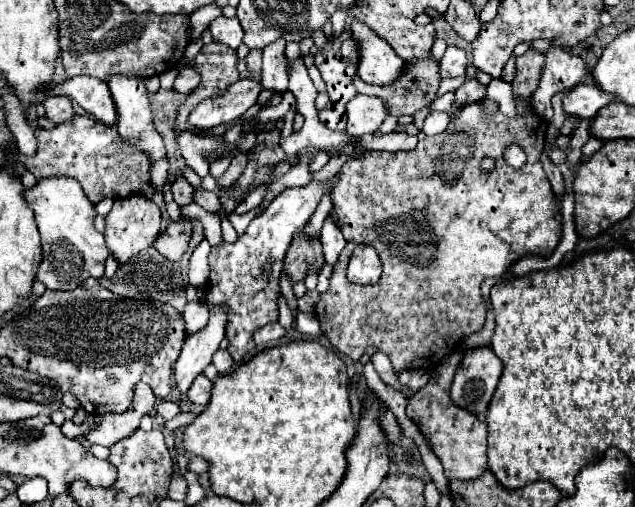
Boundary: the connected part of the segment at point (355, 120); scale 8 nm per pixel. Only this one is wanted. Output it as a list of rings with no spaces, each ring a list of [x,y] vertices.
[[[357,95],[347,103],[347,133],[349,135],[373,135],[381,129],[383,119],[389,115],[387,105],[379,97]]]

